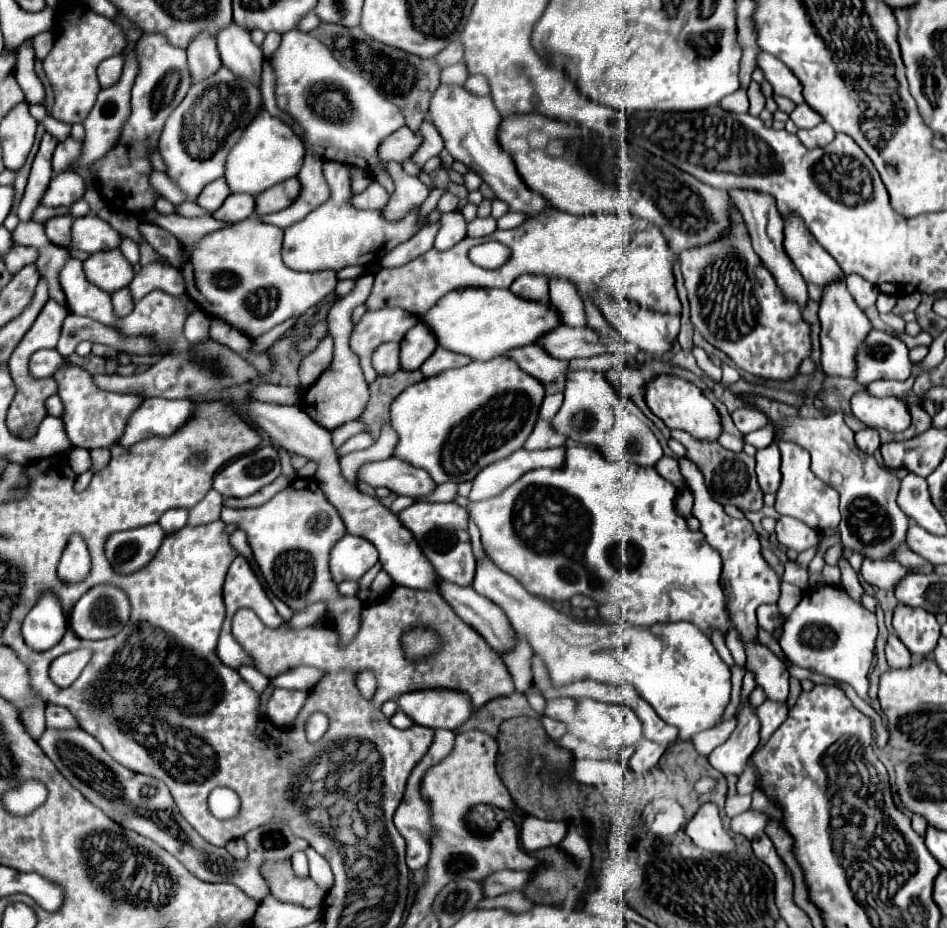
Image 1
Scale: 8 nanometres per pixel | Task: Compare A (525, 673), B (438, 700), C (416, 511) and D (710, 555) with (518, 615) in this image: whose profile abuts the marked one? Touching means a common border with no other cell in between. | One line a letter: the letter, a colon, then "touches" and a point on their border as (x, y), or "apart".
A: touches (526, 639)
B: apart
C: touches (475, 573)
D: touches (516, 580)

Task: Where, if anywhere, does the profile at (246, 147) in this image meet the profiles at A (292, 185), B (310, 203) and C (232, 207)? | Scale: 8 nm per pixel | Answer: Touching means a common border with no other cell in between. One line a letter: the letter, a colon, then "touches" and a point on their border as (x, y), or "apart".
A: touches (275, 185)
B: touches (303, 162)
C: touches (244, 193)

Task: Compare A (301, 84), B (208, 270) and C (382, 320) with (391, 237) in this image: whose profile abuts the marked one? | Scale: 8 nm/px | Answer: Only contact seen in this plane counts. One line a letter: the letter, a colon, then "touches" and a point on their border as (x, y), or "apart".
A: touches (337, 161)
B: touches (298, 270)
C: apart

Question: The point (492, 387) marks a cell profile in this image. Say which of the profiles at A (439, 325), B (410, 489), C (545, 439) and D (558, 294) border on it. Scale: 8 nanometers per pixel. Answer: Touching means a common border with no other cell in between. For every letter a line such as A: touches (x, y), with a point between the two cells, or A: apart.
A: touches (490, 358)
B: touches (416, 467)
C: touches (530, 433)
D: apart

